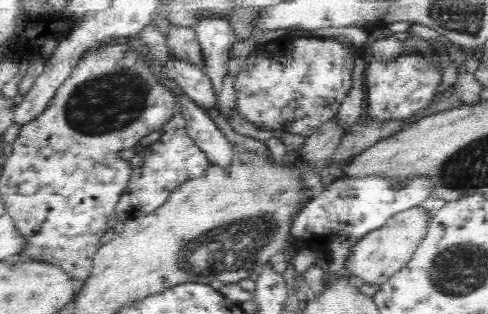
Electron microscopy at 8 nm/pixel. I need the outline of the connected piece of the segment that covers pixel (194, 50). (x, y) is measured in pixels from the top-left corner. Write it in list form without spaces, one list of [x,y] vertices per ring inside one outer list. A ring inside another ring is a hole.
[[[170,23],[167,29],[167,38],[177,60],[204,67],[199,41],[192,26],[184,27]]]

